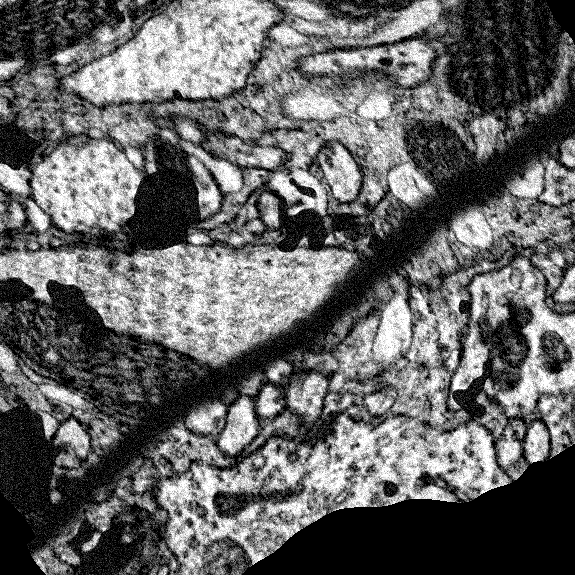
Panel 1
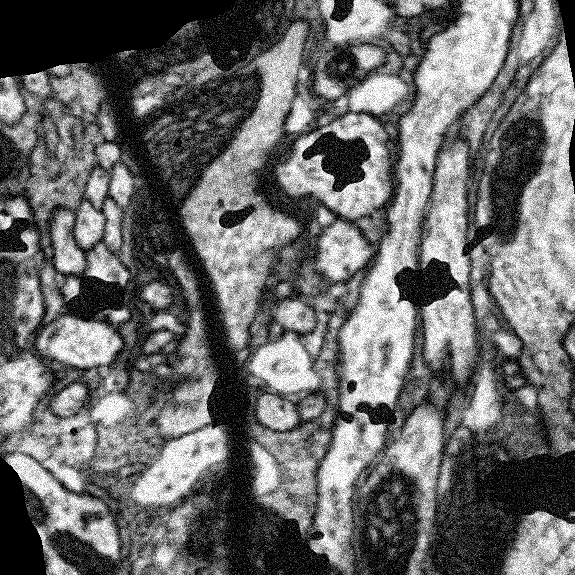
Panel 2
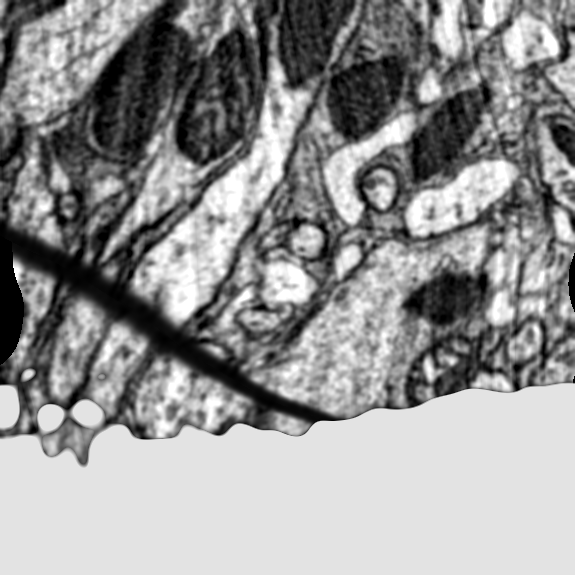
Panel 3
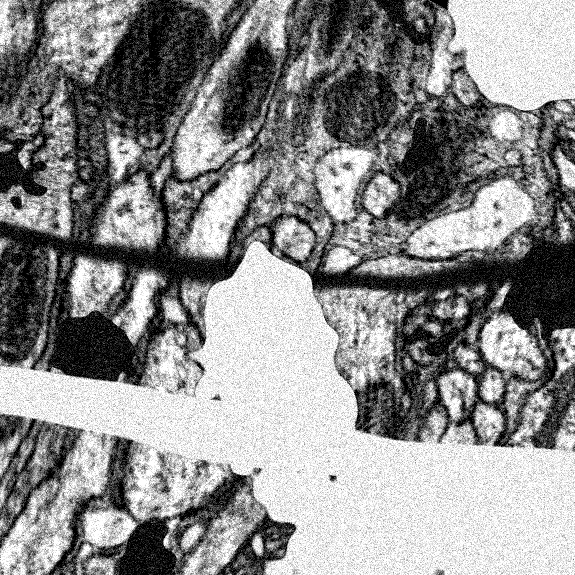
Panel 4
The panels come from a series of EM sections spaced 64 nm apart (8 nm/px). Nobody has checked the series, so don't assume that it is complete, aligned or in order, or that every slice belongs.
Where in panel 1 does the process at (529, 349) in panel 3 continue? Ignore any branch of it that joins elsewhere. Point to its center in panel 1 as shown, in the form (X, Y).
(379, 403)

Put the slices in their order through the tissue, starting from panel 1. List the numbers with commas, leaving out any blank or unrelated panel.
1, 4, 2, 3

